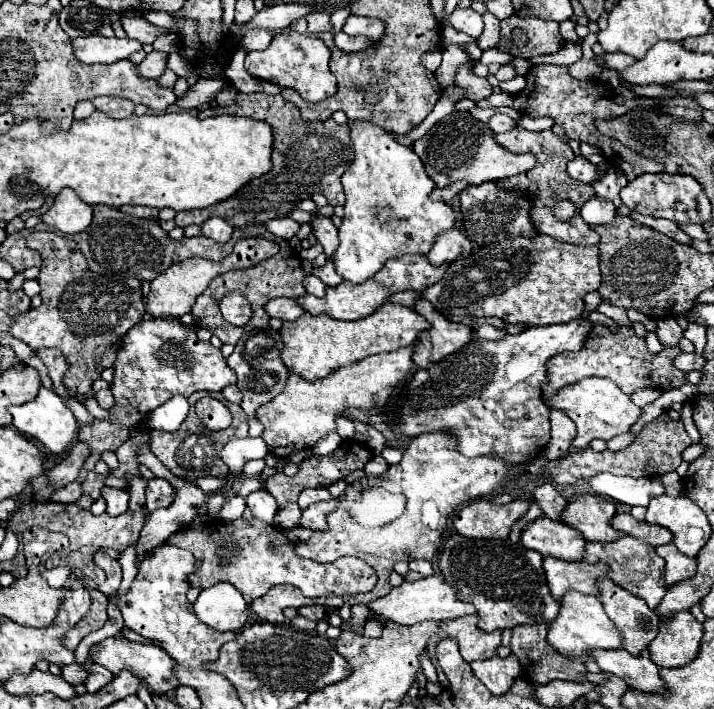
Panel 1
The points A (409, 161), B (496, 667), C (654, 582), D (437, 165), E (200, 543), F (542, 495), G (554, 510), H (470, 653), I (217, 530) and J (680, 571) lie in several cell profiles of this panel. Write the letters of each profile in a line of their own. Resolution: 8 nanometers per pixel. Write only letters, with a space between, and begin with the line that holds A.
A
B
C
D
E I
F G
H
J

